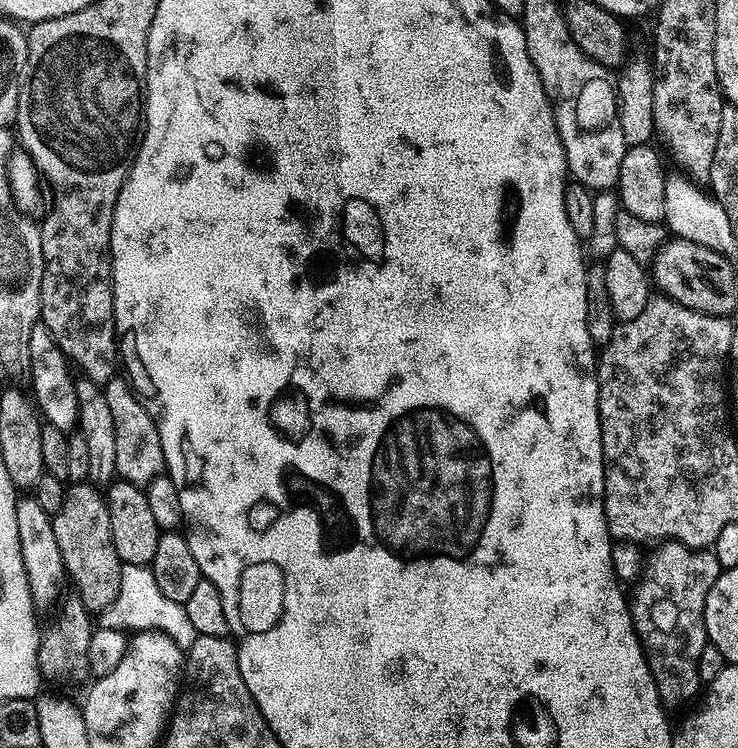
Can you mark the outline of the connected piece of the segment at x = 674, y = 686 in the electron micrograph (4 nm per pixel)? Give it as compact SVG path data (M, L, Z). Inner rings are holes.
M660 542L655 546L657 548L649 556L647 553L643 561L642 571L634 584L636 589L630 592L630 607L640 645L644 647L644 657L648 659L650 674L658 686L660 701L665 706L672 706L672 704L684 704L687 700L694 699L695 701L701 691L699 659L702 656L704 645L708 643L704 625L706 594L710 594L710 586L714 586L722 569L715 551L688 548L684 544L675 542Z

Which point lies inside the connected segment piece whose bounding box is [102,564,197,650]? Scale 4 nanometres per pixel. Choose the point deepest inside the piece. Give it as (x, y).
(140, 606)

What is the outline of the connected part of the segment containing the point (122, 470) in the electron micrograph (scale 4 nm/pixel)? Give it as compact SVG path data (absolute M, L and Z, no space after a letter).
M113 378L110 383L103 385L103 389L106 403L110 406L110 415L114 417L116 475L131 484L146 486L166 472L156 419L148 413L146 406L142 406L127 379Z

